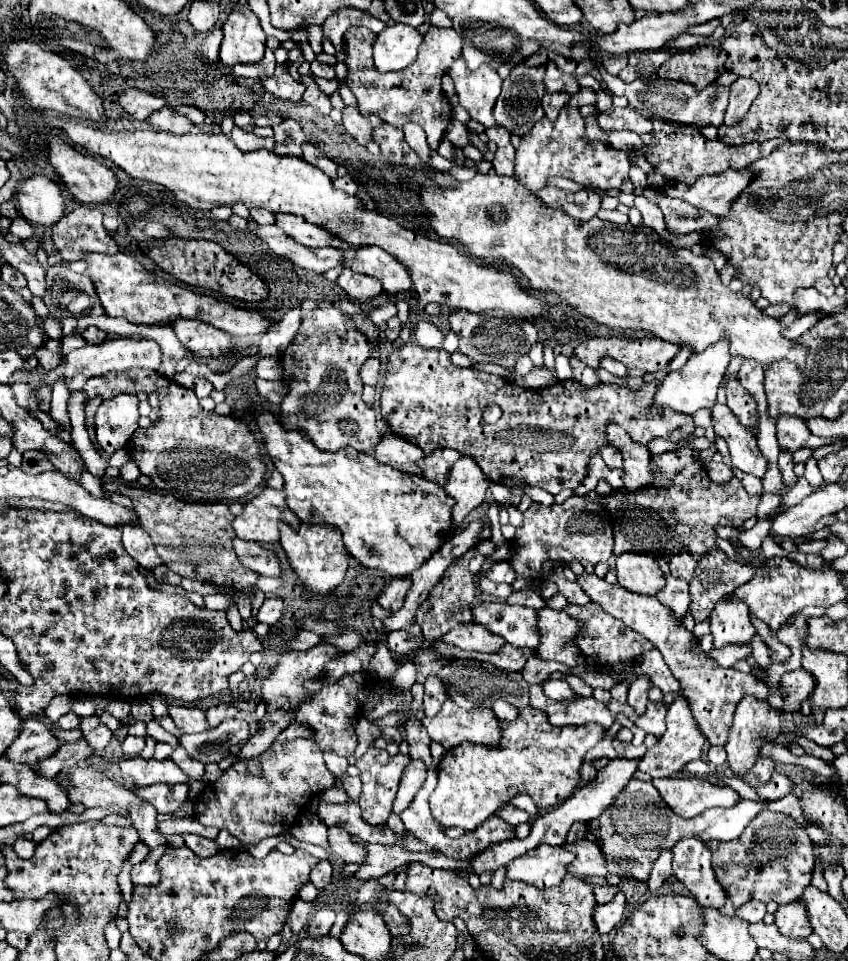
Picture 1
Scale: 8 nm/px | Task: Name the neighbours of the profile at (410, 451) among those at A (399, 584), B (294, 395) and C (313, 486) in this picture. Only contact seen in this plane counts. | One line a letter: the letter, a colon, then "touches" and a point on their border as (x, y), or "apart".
A: apart
B: touches (380, 438)
C: touches (396, 467)

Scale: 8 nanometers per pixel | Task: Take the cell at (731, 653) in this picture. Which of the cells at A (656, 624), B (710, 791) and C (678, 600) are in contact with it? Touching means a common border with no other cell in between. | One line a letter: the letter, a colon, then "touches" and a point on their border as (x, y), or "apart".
A: touches (717, 662)
B: apart
C: apart

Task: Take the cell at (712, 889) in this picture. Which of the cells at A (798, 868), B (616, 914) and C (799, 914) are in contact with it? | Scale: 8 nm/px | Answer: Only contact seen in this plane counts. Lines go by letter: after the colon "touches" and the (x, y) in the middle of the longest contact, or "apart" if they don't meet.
A: touches (714, 872)
B: apart
C: apart

